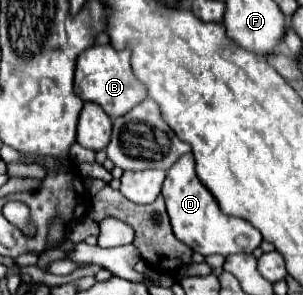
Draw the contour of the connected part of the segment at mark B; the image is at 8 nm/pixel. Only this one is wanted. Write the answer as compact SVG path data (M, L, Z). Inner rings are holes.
M95 45L95 47L85 49L77 57L77 67L75 67L77 97L83 101L101 105L109 117L121 117L129 113L129 109L133 109L137 103L141 103L147 97L145 87L137 81L137 77L131 71L129 57L131 57L129 49L117 51L111 45Z

